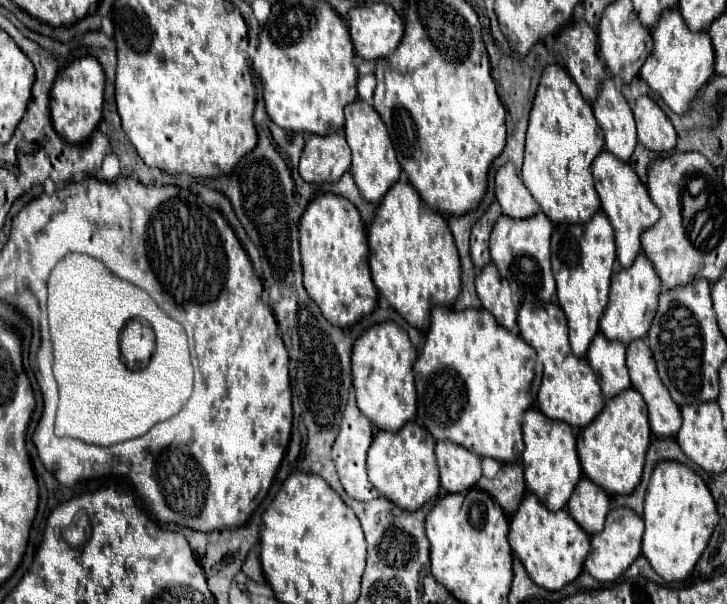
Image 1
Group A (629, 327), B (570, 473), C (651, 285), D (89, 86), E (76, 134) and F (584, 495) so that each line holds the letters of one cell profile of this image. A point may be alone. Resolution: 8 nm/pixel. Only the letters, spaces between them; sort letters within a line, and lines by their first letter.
A C
B
D E
F

